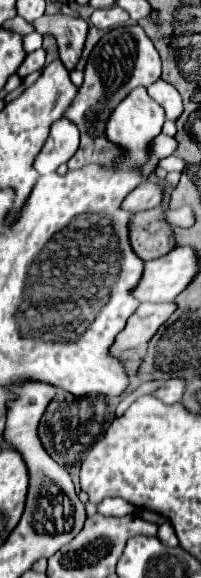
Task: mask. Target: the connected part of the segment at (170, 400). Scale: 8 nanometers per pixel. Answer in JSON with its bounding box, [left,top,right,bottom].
[155,378,185,404]

